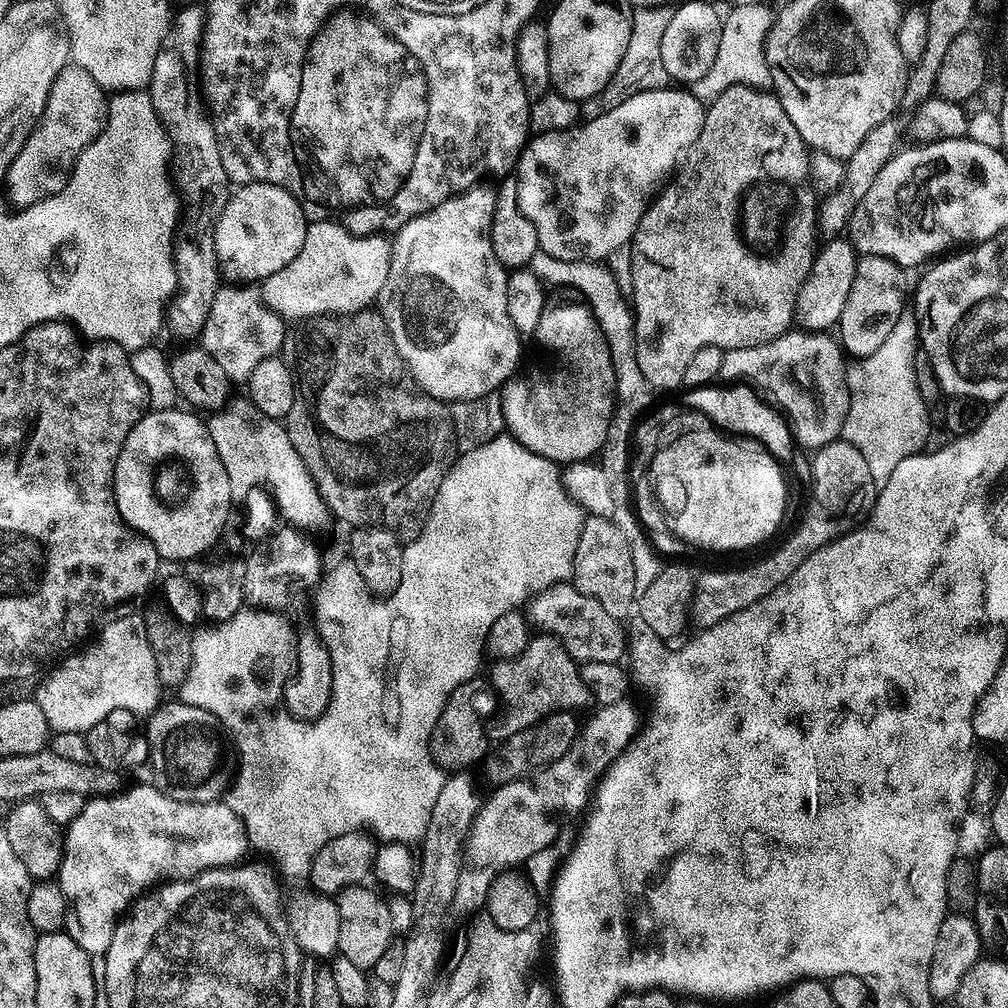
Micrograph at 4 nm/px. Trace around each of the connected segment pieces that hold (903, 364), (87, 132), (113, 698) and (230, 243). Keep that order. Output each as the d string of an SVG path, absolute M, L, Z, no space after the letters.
M906 310L900 316L900 320L894 326L894 330L890 330L890 338L886 338L886 342L882 342L882 346L878 346L878 350L874 350L872 356L867 356L861 359L859 362L847 369L848 373L848 393L850 394L850 410L846 414L846 422L844 423L844 431L842 438L846 442L850 442L850 446L854 446L854 450L858 450L862 454L862 458L866 458L866 466L870 466L870 478L874 478L874 482L877 486L883 486L886 481L894 474L894 466L898 466L902 462L902 458L907 456L915 456L925 451L926 445L924 444L928 440L928 414L930 414L930 408L923 404L922 398L918 394L918 386L916 385L915 374L915 356L918 351L918 333L916 330L916 314L915 311Z
M70 62L56 75L44 113L8 168L6 196L17 209L50 198L66 186L82 150L86 150L104 129L108 120L108 101L105 89L100 88L80 64Z
M140 614L120 616L114 622L107 624L105 628L100 629L95 637L96 644L89 643L83 650L73 651L63 657L47 673L49 676L37 686L34 699L38 706L42 706L42 714L46 714L49 727L55 733L58 731L86 734L95 724L109 719L113 714L137 712L141 718L144 718L160 707L162 685L158 678L154 650L150 644L150 638L146 634L147 625L148 620L145 617L140 617Z
M245 184L235 191L232 197L227 197L214 221L214 246L220 263L220 275L228 282L262 282L270 274L286 267L294 254L302 250L310 221L300 208L300 203L285 188L273 184Z

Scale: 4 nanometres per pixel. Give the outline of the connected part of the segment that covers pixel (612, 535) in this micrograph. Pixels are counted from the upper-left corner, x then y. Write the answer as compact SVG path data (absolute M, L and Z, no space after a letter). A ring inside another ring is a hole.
M585 515L583 519L584 525L576 536L576 549L573 552L571 549L570 552L570 582L579 592L594 598L594 602L600 603L606 609L606 614L610 614L615 620L623 621L624 616L630 615L631 612L633 615L634 605L638 600L638 593L634 586L634 562L630 559L628 539L623 527L607 516Z

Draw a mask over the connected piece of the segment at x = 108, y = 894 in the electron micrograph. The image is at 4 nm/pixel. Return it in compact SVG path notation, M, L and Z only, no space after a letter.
M148 782L137 788L126 788L115 794L89 799L82 814L78 814L63 833L64 857L60 862L58 883L68 899L68 920L74 920L74 924L66 925L66 931L78 946L82 946L82 950L90 954L108 951L118 917L153 886L161 882L188 880L206 868L226 868L237 863L243 857L240 855L250 848L244 824L227 802L182 802L159 792Z

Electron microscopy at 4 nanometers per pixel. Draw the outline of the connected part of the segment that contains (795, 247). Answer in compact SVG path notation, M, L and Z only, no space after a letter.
M732 84L726 90L722 90L722 94L718 94L718 98L714 98L705 107L702 130L694 146L684 157L682 167L675 173L671 183L653 199L648 209L644 211L644 217L638 222L636 232L630 241L630 249L632 248L630 307L634 317L632 335L636 345L634 368L635 371L638 370L644 375L644 380L650 387L677 387L679 389L684 382L686 366L690 366L694 354L698 354L698 350L706 346L718 346L725 350L749 348L766 344L793 327L796 320L798 296L806 278L812 273L812 264L816 261L818 251L818 243L816 244L818 196L806 183L811 175L810 149L798 134L798 130L794 130L794 122L786 118L786 110L782 110L782 102L771 91L751 88L745 84Z

